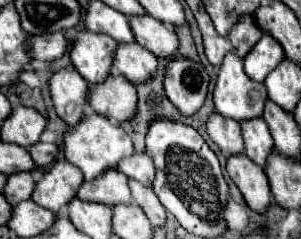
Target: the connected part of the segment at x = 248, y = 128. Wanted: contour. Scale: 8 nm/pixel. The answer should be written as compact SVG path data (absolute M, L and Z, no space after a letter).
M263 119L245 121L241 129L243 129L243 139L245 139L245 155L253 163L265 167L267 157L273 153L273 137L267 129L267 123Z

